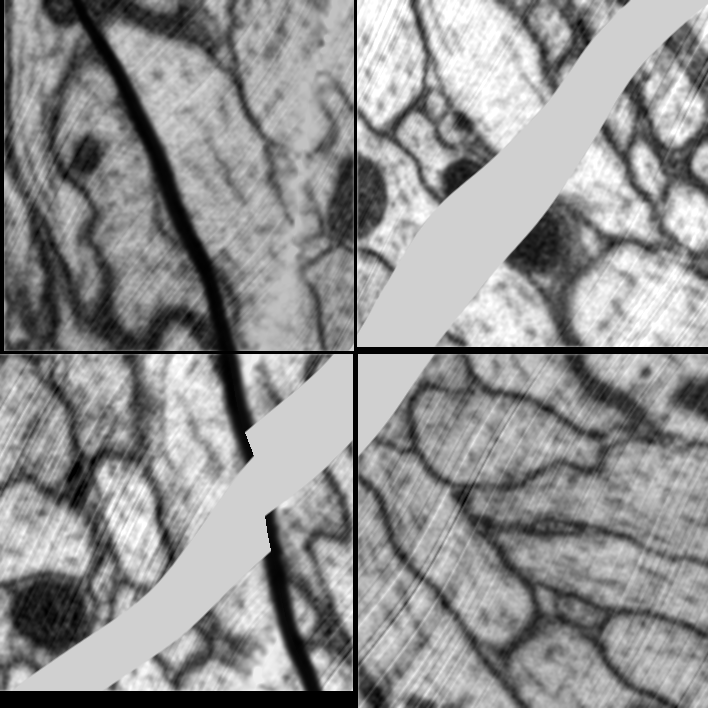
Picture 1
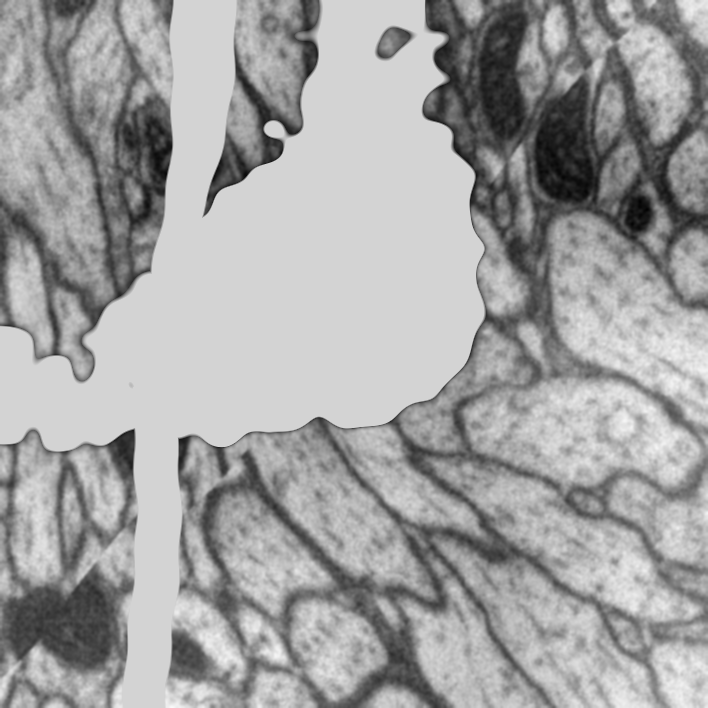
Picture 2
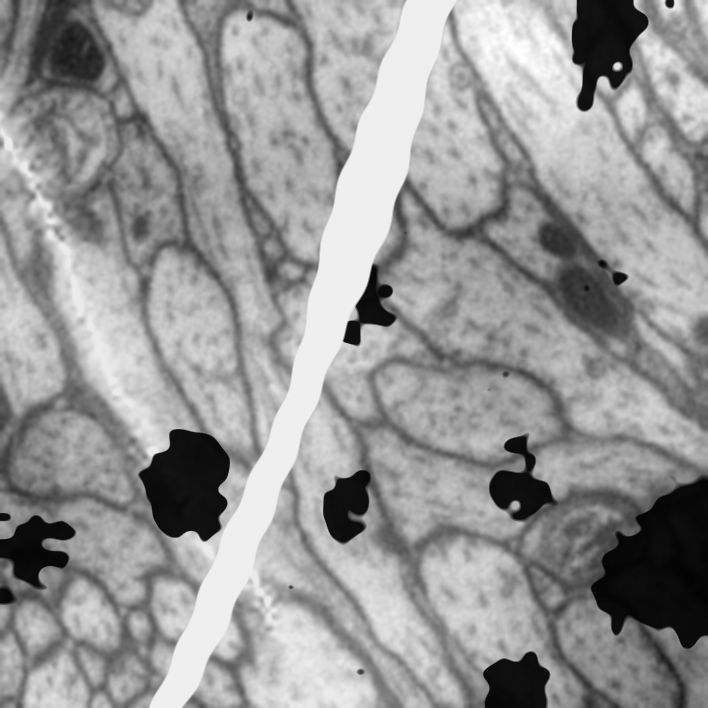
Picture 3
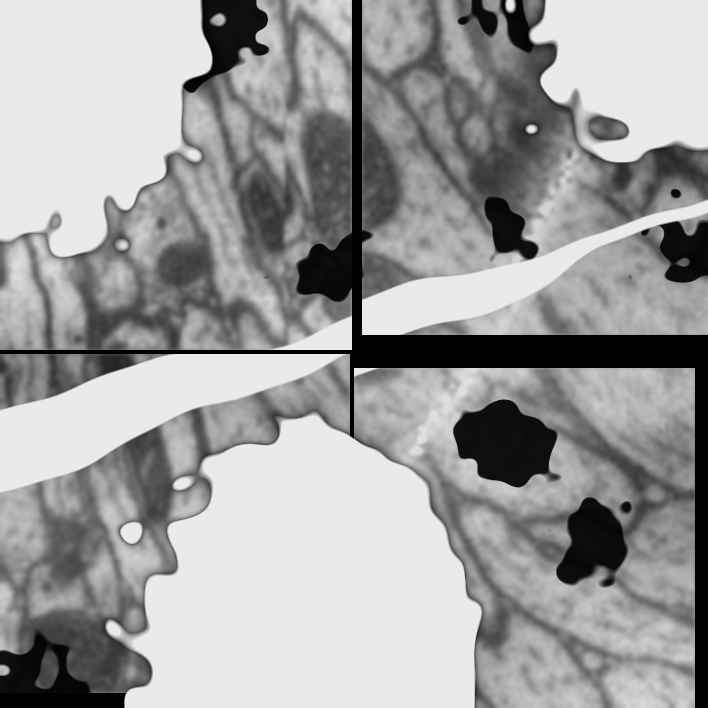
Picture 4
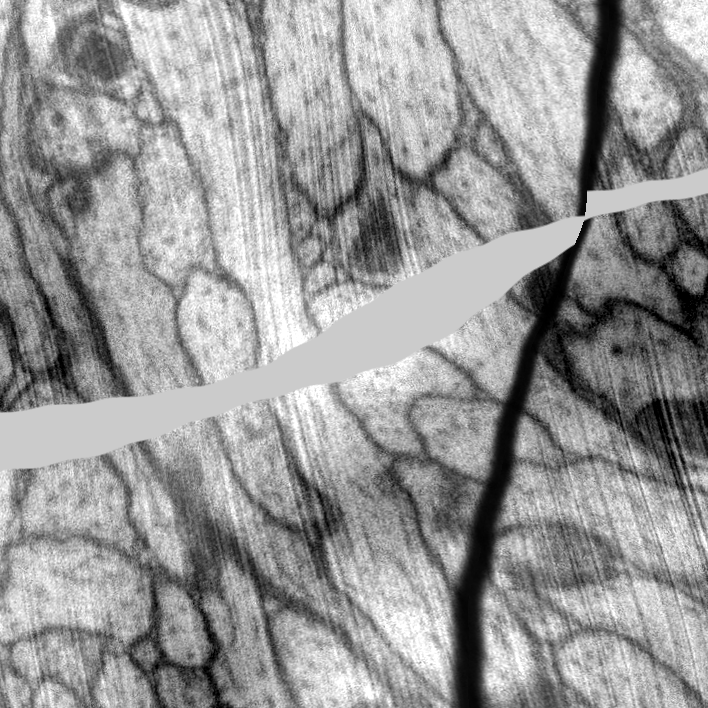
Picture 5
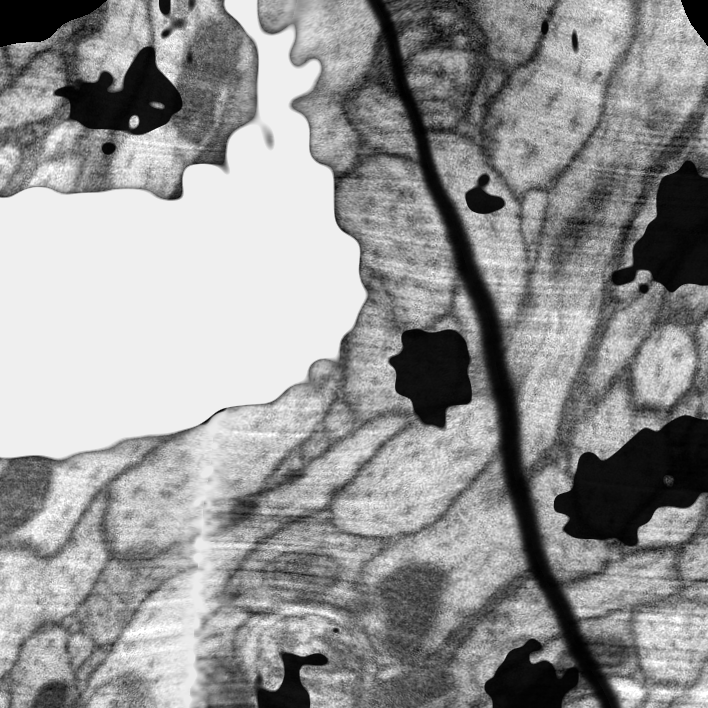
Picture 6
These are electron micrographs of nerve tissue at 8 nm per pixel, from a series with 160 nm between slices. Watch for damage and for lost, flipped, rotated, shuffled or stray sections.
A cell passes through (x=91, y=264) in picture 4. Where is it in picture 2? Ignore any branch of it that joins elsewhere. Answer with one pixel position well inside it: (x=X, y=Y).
(x=100, y=66)

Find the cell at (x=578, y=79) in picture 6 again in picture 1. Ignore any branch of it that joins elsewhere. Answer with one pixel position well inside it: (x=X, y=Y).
(x=427, y=517)

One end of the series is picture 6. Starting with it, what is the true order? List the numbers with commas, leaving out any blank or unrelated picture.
6, 3, 5, 1, 4, 2

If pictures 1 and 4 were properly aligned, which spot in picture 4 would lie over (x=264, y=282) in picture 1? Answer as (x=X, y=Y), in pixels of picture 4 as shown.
(x=246, y=313)

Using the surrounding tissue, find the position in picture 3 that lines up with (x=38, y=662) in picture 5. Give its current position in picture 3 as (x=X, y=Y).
(x=22, y=609)

